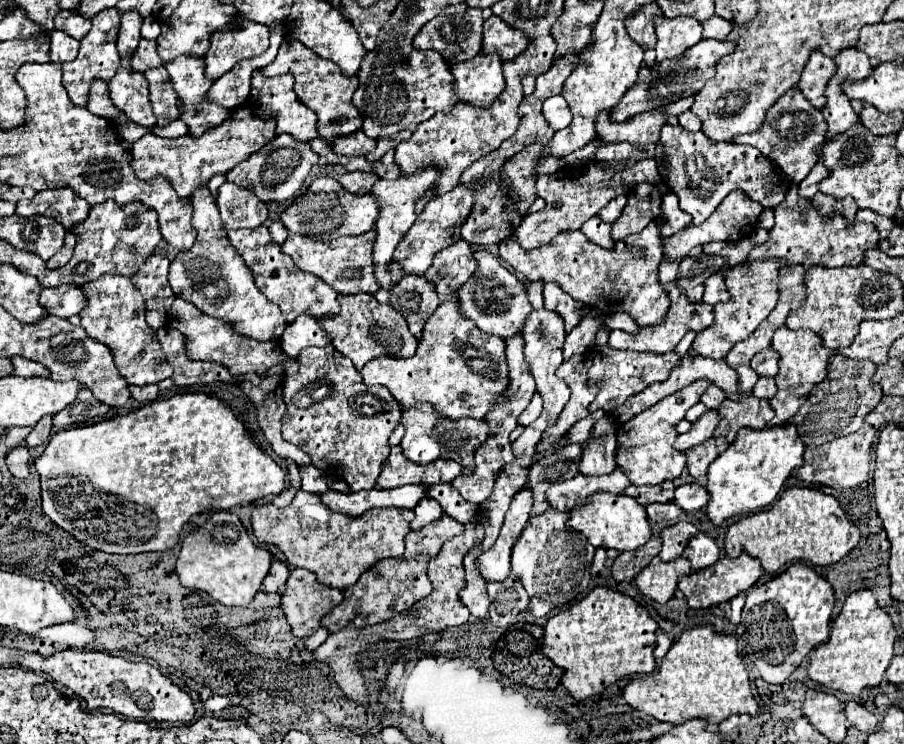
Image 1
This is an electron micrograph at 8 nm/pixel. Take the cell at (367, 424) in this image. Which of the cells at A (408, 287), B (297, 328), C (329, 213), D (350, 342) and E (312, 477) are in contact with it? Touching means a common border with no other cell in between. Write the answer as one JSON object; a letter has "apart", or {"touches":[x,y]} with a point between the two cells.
{"A":"apart","B":{"touches":[311,346]},"C":"apart","D":{"touches":[346,356]},"E":{"touches":[320,470]}}

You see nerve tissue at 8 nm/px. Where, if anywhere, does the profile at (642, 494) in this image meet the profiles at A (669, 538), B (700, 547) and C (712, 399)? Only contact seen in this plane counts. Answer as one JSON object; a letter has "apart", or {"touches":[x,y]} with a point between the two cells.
{"A":"apart","B":"apart","C":"apart"}

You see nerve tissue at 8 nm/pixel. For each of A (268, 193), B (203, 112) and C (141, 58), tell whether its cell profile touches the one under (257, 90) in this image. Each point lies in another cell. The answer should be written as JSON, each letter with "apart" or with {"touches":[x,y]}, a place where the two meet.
{"A":{"touches":[292,137]},"B":"apart","C":"apart"}

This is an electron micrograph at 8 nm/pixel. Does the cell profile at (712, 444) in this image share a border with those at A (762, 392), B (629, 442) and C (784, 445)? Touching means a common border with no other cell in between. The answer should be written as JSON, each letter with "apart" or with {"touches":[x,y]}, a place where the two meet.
{"A":"apart","B":{"touches":[685,459]},"C":{"touches":[712,461]}}

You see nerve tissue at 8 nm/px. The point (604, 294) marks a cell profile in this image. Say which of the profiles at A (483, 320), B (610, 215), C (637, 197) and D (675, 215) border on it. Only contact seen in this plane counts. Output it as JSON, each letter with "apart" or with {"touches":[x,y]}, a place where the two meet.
{"A":{"touches":[504,262]},"B":"apart","C":{"touches":[635,233]},"D":{"touches":[659,228]}}

